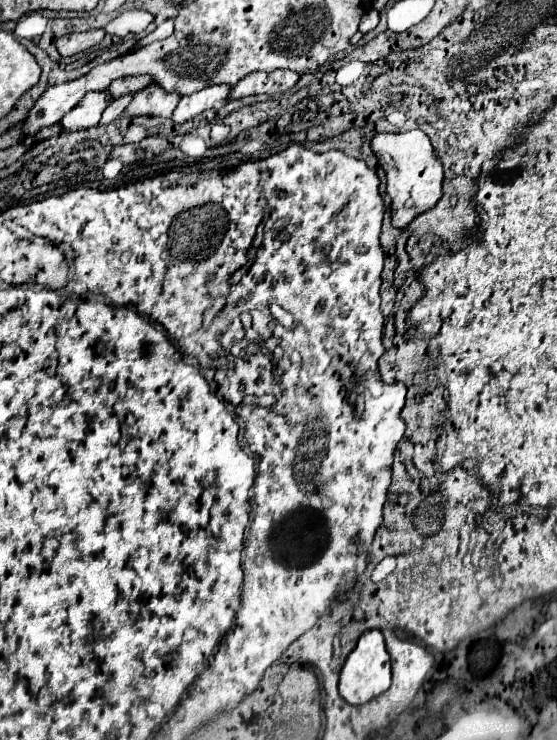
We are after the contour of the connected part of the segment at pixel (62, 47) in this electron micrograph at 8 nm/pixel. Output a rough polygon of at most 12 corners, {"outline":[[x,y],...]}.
{"outline":[[104,30],[62,36],[56,42],[60,56],[100,44]]}

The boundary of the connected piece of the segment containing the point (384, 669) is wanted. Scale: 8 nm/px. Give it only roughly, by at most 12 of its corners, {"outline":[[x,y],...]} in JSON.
{"outline":[[380,630],[358,638],[340,672],[340,696],[360,706],[388,690]]}

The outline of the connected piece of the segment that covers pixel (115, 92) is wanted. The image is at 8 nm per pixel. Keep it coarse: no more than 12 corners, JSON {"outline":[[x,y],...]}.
{"outline":[[150,76],[114,80],[108,92],[114,100],[150,84]]}

